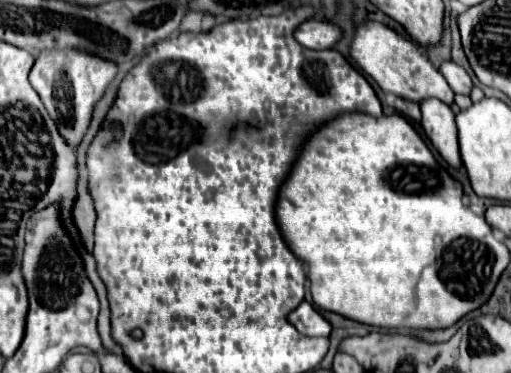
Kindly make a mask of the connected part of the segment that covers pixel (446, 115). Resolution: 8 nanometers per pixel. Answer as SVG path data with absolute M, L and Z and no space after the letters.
M425 99L425 103L421 103L421 113L425 135L439 151L439 155L455 169L463 167L457 143L455 113L451 111L451 107L441 103L439 99Z

